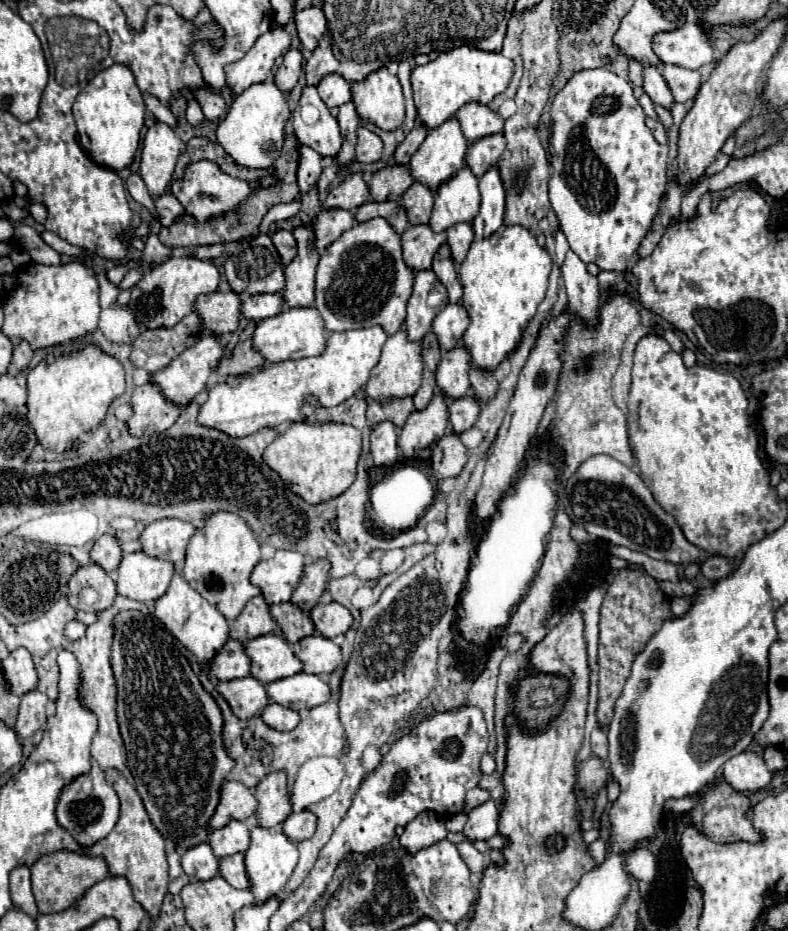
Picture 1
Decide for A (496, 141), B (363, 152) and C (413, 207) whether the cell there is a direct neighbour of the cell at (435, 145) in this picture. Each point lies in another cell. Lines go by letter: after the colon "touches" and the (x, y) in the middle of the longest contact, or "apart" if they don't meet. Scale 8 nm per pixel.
A: touches (465, 155)
B: apart
C: touches (424, 184)

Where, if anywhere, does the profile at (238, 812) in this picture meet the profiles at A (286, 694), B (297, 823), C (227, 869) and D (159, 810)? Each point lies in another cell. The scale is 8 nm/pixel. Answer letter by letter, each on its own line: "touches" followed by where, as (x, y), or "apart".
A: apart
B: apart
C: apart
D: touches (216, 806)

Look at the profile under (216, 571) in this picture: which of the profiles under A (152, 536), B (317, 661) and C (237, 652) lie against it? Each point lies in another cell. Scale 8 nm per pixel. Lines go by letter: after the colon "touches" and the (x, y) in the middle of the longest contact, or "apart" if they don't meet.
A: touches (186, 548)
B: apart
C: apart

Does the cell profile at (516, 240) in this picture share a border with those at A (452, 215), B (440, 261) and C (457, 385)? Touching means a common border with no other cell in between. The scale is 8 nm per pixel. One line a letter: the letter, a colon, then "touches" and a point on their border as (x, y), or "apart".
A: apart
B: touches (461, 283)
C: touches (469, 352)

